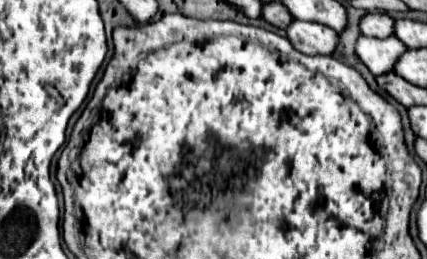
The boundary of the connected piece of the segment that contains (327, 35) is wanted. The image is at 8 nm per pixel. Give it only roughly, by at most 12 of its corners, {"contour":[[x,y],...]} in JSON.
{"contour":[[294,19],[286,37],[306,55],[330,55],[338,45],[334,29]]}

